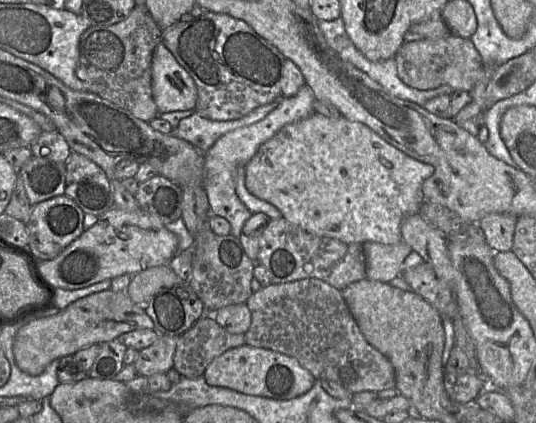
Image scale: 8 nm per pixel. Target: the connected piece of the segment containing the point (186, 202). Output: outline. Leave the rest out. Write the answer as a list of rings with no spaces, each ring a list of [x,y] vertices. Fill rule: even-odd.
[[[202,186],[180,188],[183,192],[181,218],[194,238],[192,274],[188,285],[203,302],[205,314],[225,306],[246,303],[252,294],[255,262],[249,258],[239,238],[232,234],[220,236],[213,232],[209,224],[210,205]]]

